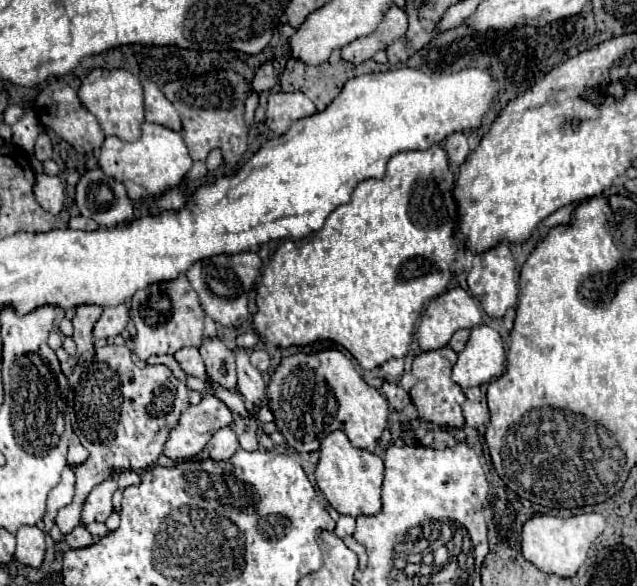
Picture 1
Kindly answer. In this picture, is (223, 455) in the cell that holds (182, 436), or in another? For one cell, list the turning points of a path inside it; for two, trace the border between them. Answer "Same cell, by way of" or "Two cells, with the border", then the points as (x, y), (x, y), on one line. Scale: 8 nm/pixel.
Two cells, with the border (206, 448), (207, 443), (211, 440), (211, 437), (213, 437), (213, 435), (217, 431), (219, 431), (219, 429), (230, 426)

